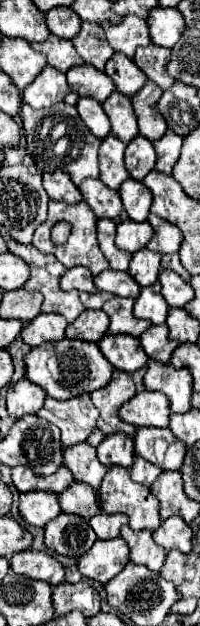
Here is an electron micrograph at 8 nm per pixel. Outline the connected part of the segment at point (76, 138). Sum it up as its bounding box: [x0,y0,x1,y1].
[22,102,100,186]

